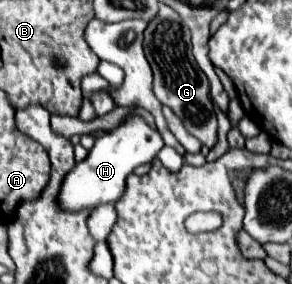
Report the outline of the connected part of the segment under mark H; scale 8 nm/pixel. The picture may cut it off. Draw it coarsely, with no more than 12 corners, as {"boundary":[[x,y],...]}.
{"boundary":[[142,116],[98,136],[66,174],[58,204],[96,208],[122,196],[126,178],[164,140]]}

